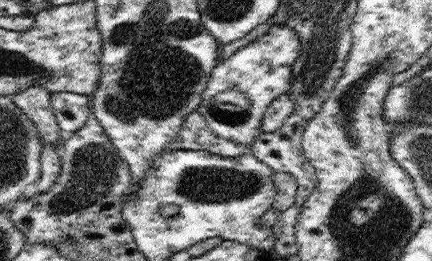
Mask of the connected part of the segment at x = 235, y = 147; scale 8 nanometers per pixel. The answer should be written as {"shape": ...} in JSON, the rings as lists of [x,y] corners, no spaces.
{"shape":[[[197,110],[186,117],[177,136],[176,146],[184,150],[204,150],[222,157],[239,157],[248,150],[239,142],[214,134]]]}

